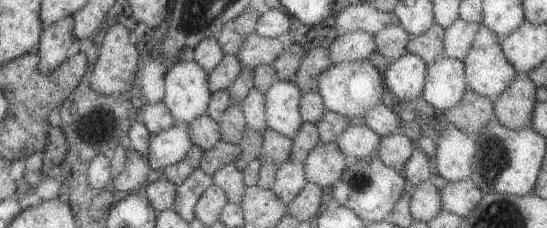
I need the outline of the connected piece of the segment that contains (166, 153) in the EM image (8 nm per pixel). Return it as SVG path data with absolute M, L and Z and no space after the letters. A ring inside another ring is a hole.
M175 124L150 135L147 156L144 157L151 170L161 170L185 158L187 152L191 150L191 145L192 142L187 134L187 124Z

